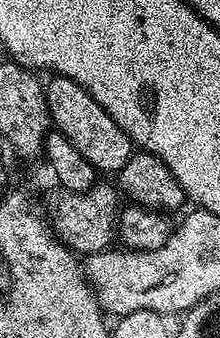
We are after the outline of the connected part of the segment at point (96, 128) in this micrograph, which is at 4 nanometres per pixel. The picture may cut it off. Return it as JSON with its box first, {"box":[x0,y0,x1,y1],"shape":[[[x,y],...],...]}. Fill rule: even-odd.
{"box":[43,75,133,174],"shape":[[[58,75],[52,76],[50,80],[51,82],[49,80],[46,82],[43,94],[49,107],[52,126],[81,153],[81,158],[87,160],[100,174],[118,174],[119,169],[125,167],[125,163],[131,158],[133,152],[131,137],[121,131],[121,127],[117,127],[115,120],[77,82],[69,80],[68,77],[60,77]]]}

